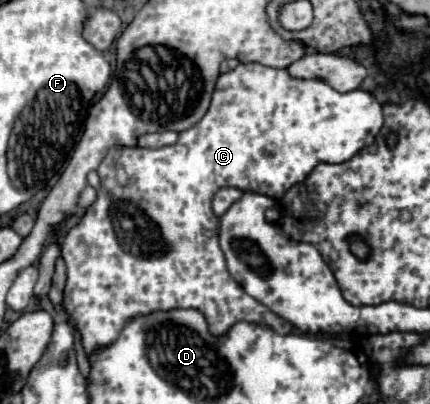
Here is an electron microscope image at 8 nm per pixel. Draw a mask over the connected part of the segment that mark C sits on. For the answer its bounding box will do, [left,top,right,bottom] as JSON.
[60,62,382,356]

